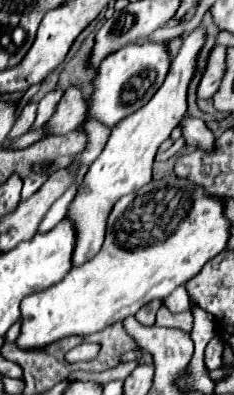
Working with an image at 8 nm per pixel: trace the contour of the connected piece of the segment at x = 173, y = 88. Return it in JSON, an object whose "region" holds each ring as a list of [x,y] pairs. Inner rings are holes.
{"region":[[[197,28],[189,36],[183,38],[183,44],[171,62],[171,70],[163,82],[163,86],[157,90],[157,94],[143,106],[139,108],[137,114],[127,116],[121,120],[117,126],[113,126],[111,136],[99,154],[99,158],[91,164],[87,176],[83,178],[83,184],[69,208],[69,218],[73,220],[77,228],[77,248],[73,252],[73,266],[81,266],[89,262],[103,246],[105,238],[105,220],[113,208],[113,204],[129,194],[135,192],[137,188],[145,186],[151,180],[151,166],[153,158],[161,146],[173,132],[173,128],[183,120],[187,112],[187,90],[189,82],[195,76],[197,70],[197,56],[205,44],[207,30]]]}

